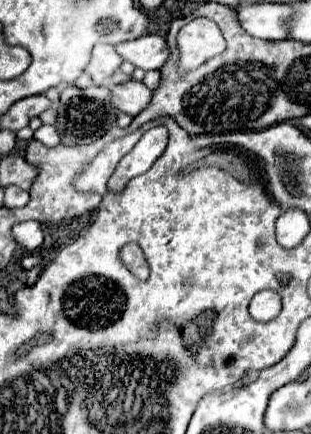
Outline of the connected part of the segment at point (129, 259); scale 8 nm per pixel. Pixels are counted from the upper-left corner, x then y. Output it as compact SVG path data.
M126 244L122 250L120 250L120 260L122 264L140 280L146 280L148 274L150 274L150 268L148 268L148 262L144 258L144 252L138 244Z

